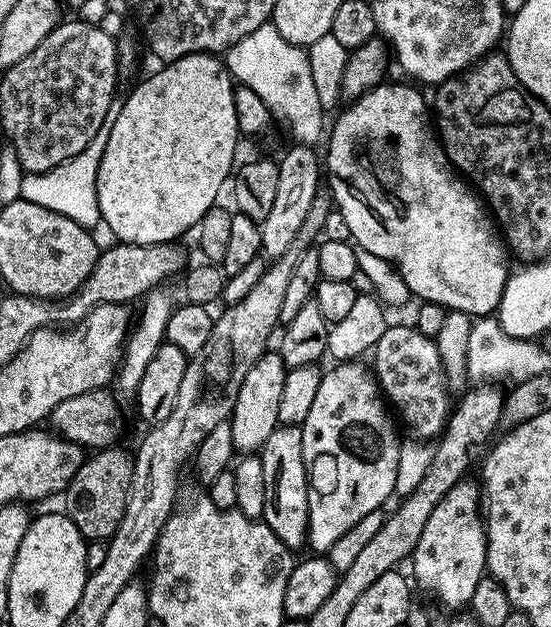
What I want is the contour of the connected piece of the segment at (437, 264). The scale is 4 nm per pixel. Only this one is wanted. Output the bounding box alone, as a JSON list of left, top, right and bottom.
[323,83,511,319]

